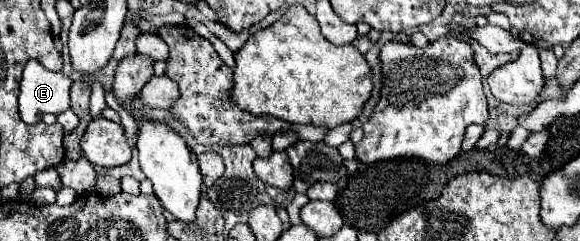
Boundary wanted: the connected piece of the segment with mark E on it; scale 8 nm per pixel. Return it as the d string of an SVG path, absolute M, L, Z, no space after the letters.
M29 60L23 68L19 90L19 114L23 122L35 124L43 114L61 114L69 104L73 80L61 72L43 68L37 60Z

